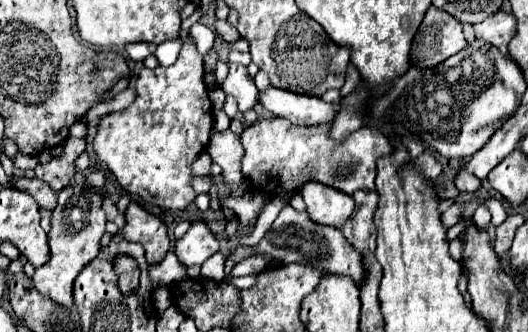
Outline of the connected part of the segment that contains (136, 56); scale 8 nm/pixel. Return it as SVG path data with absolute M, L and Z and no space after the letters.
M144 42L142 44L126 44L126 54L134 62L142 62L146 56L154 54L154 50L156 50L154 44L144 44Z

